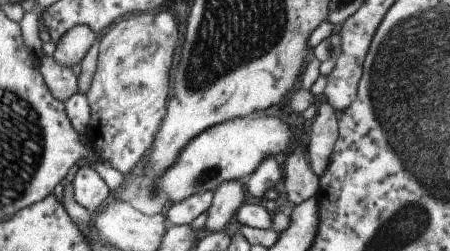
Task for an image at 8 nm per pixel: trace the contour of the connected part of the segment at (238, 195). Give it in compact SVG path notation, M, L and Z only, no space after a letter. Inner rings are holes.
M228 180L214 188L211 203L204 212L206 222L204 222L200 234L226 230L244 200L244 187L242 180Z

